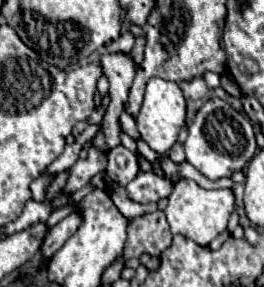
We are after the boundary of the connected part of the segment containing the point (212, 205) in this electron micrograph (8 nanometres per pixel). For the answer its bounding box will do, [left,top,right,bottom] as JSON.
[166,178,234,246]

